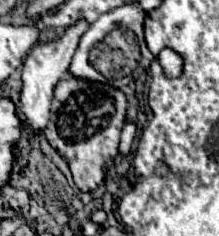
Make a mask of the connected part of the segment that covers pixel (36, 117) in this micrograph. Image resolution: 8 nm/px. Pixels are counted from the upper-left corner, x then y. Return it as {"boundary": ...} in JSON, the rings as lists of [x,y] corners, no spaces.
{"boundary":[[[84,18],[76,20],[72,26],[66,28],[66,32],[56,38],[56,40],[48,40],[48,42],[38,42],[26,56],[24,60],[24,70],[22,70],[22,82],[24,82],[24,88],[22,88],[22,98],[20,98],[20,104],[22,104],[22,112],[26,116],[26,120],[30,122],[30,126],[34,130],[44,130],[44,126],[48,124],[48,116],[50,116],[50,100],[52,100],[52,90],[56,86],[56,82],[60,78],[64,78],[68,74],[68,68],[70,68],[70,62],[72,62],[72,56],[78,48],[78,42],[82,38],[82,34],[88,30],[88,22]]]}

